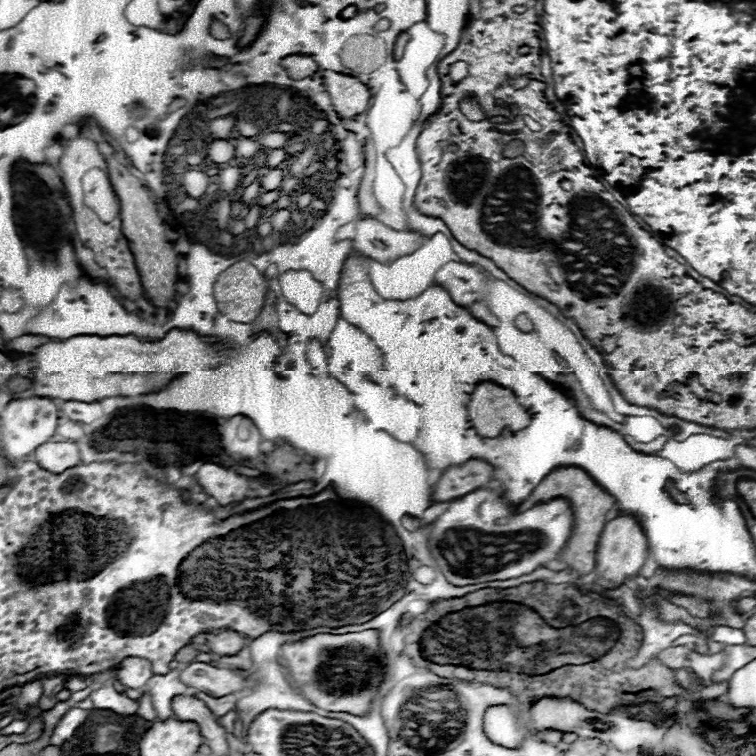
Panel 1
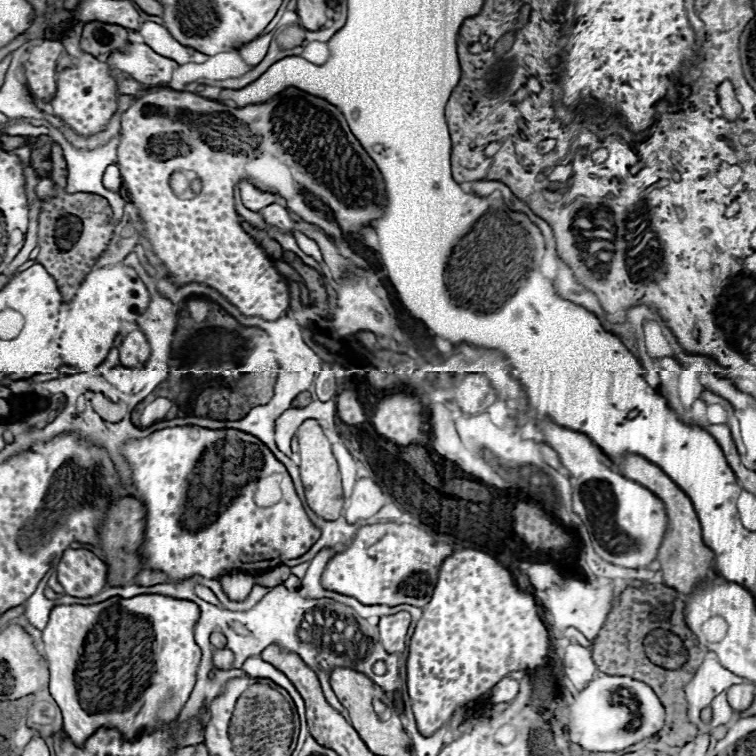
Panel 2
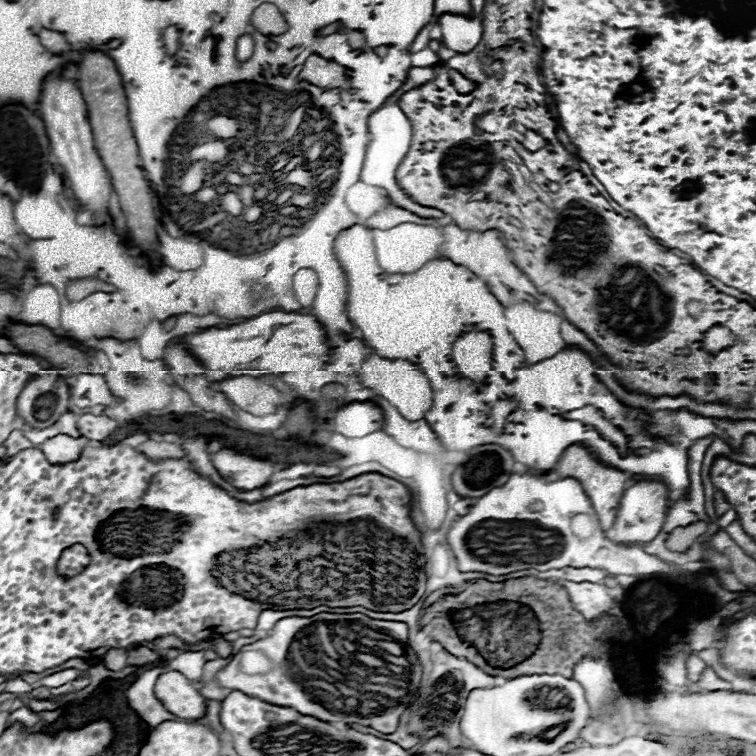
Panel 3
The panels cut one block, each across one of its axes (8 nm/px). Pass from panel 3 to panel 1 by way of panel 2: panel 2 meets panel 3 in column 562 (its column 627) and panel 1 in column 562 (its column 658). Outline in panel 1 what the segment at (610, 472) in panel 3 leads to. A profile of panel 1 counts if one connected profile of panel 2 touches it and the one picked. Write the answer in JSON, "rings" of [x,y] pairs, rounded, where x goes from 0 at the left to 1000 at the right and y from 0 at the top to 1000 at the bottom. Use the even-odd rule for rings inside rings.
{"rings":[[[751,616],[751,619],[738,619],[733,624],[728,624],[701,653],[701,664],[704,667],[714,667],[714,664],[725,664],[733,659],[749,659],[754,664],[757,680],[759,680],[759,696],[757,696],[757,706],[741,733],[741,743],[746,743],[751,749],[751,754],[770,759],[778,759],[786,751],[786,738],[788,738],[788,722],[794,714],[794,704],[799,701],[799,696],[807,688],[807,677],[812,672],[812,659],[796,648],[772,622]]]}

